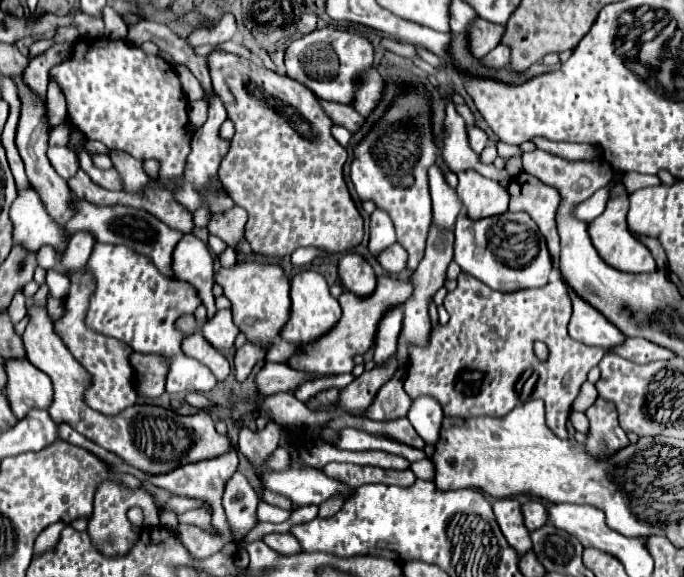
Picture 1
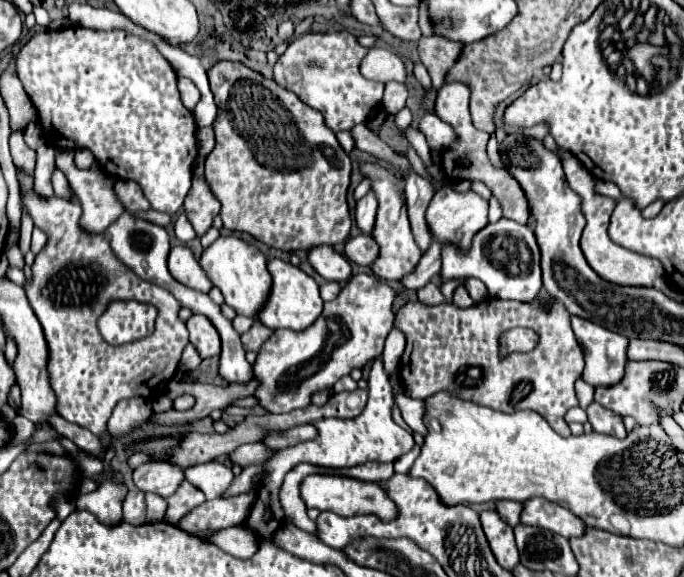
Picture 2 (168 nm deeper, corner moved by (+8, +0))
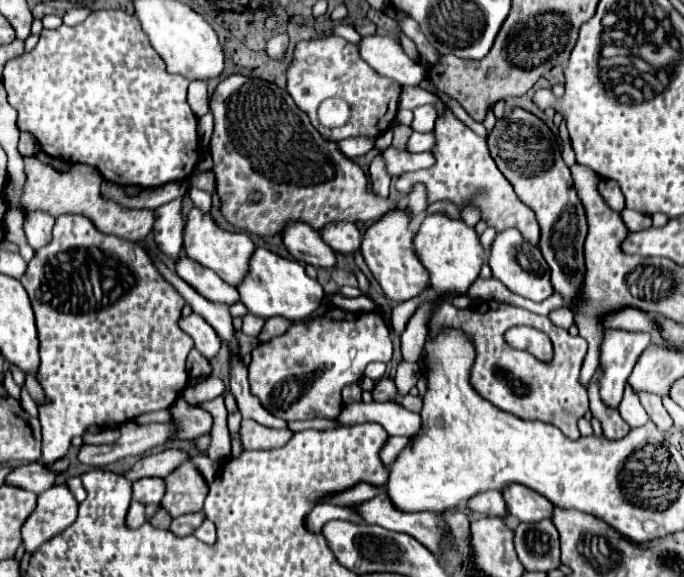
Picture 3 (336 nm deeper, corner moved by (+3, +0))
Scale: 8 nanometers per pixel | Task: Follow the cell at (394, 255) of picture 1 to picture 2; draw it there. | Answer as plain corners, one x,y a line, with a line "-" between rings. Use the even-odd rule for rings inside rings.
361,234
349,238
349,244
345,244
345,256
359,266
371,266
379,258
379,246
371,236

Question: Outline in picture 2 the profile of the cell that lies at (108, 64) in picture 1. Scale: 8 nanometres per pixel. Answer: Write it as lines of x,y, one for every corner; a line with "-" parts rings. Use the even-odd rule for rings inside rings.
69,26
51,34
39,32
35,34
17,54
17,76
23,82
25,92
29,94
31,102
37,108
39,114
39,124
43,128
43,136
47,140
47,144
53,144
55,148
87,148
95,154
97,164
101,166
103,172
113,174
115,178
129,178
139,182
139,186
143,188
145,198
151,202
153,210
159,212
167,212
167,214
179,214
185,202
185,196
189,194
191,188
191,180
193,180
193,162
197,158
197,142
195,142
195,122
193,122
193,114
183,106
181,98
179,98
179,90
177,90
177,76
173,72
173,68
169,66
169,62
157,52
157,48
151,42
145,42
141,38
129,36
123,30
111,30
111,32
103,32
103,30
91,30
91,28
83,28
83,26

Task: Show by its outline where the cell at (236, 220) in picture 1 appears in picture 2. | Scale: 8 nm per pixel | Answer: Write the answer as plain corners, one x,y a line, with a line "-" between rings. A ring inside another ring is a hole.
195,178
189,190
189,198
185,198
185,214
197,236
203,236
213,226
213,218
219,216
219,212
221,202
217,202
217,198
211,194
207,182

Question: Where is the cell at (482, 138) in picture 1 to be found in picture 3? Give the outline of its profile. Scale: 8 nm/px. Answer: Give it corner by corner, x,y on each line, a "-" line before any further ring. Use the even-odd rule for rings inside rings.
412,132
412,136
410,136
408,142
406,142
406,150
408,150
408,152
428,152
432,144
434,144
432,132
428,132
428,134

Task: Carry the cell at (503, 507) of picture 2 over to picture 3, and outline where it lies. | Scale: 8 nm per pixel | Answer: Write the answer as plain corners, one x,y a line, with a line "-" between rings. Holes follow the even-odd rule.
488,490
488,492
480,492
476,496
472,496
466,502
468,510
472,512
480,512
486,516
506,516
506,506
502,502
502,494
498,494
496,490

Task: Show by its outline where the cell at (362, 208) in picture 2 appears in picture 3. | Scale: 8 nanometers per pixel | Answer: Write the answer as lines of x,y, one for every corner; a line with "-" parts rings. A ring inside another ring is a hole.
378,154
372,164
370,164
370,182
374,192
388,196
388,186
390,186
390,174
386,172
386,162
382,158
382,154

